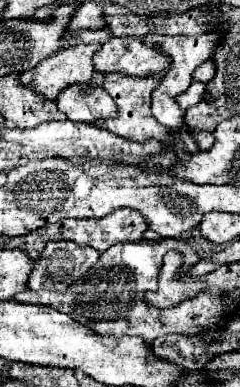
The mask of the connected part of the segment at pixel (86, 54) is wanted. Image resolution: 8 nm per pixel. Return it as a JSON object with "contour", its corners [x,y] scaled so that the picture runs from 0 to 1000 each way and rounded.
{"contour":[[[329,114],[263,124],[213,140],[196,155],[163,160],[146,171],[146,196],[121,212],[179,253],[221,264],[238,258],[254,233],[296,217],[329,217],[346,233],[363,233],[396,186],[379,145],[404,124],[413,114]]]}

